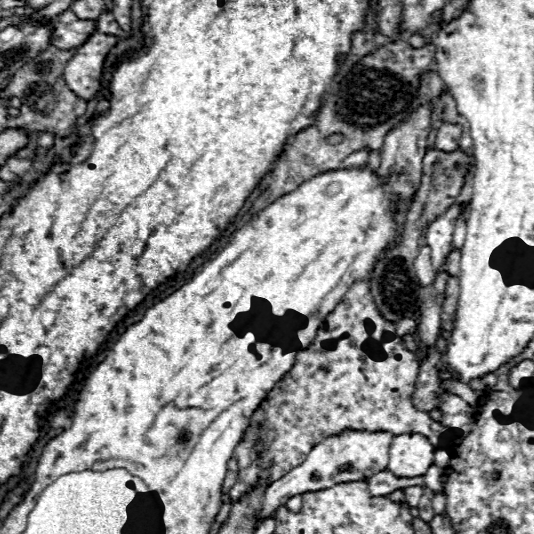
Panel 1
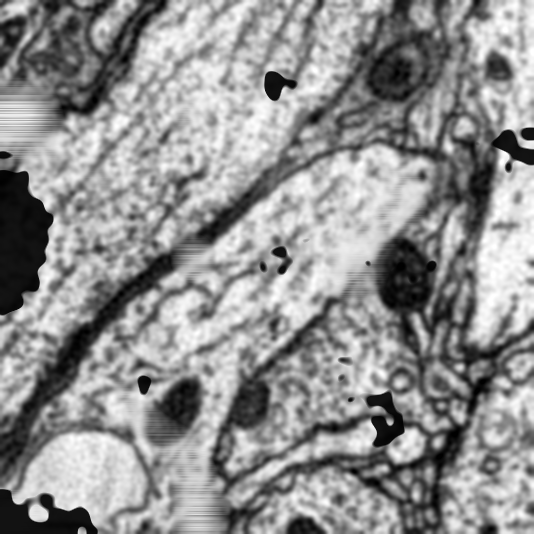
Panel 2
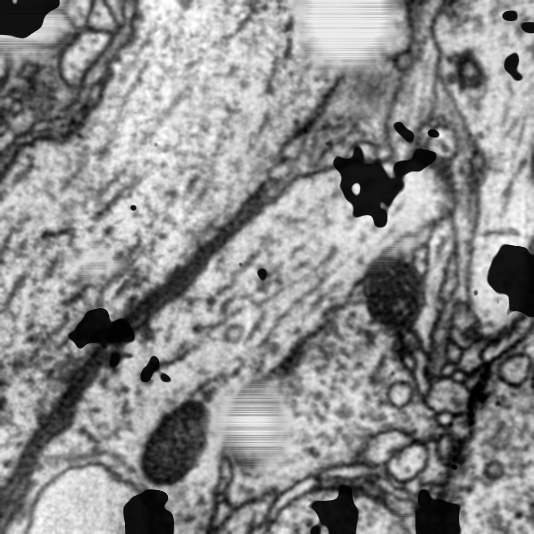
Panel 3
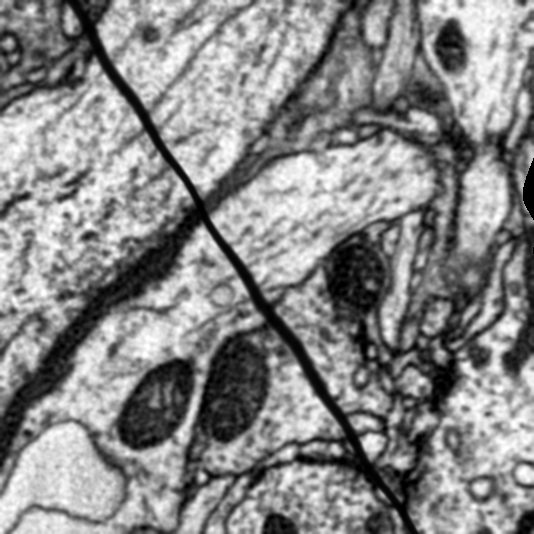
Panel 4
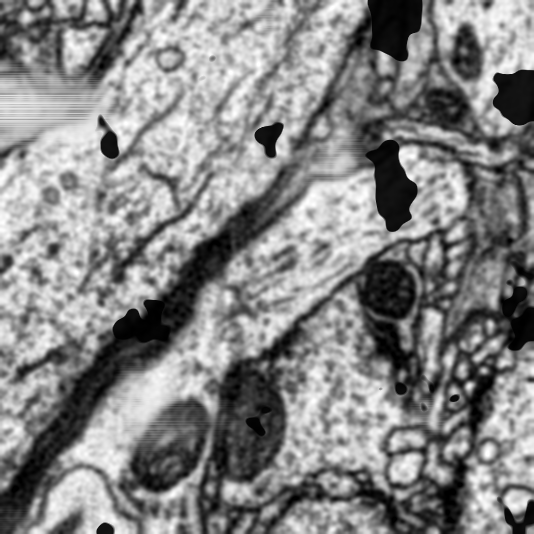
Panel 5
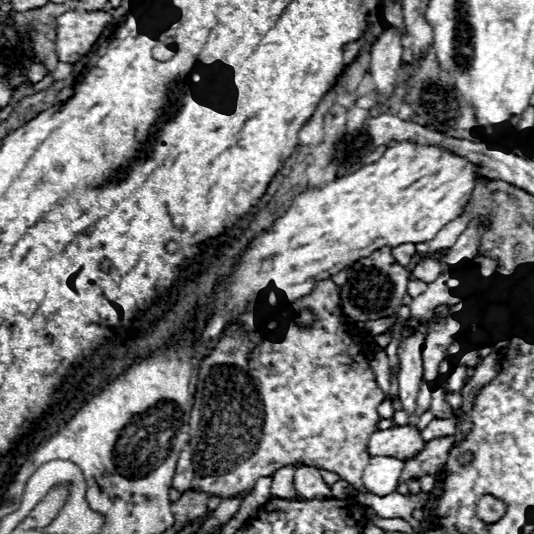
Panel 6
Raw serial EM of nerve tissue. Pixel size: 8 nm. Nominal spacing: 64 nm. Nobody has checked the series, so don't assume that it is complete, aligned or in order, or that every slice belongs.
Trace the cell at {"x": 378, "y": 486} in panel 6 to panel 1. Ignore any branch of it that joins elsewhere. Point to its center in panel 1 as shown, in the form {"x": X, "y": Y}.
{"x": 410, "y": 455}

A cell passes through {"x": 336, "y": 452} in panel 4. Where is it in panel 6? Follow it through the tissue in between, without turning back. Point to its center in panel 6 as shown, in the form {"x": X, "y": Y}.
{"x": 310, "y": 486}

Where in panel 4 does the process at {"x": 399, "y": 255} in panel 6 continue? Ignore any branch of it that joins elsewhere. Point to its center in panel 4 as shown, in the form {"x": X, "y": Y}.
{"x": 390, "y": 238}

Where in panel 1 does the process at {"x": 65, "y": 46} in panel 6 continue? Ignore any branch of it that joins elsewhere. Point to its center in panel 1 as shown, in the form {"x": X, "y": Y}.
{"x": 83, "y": 75}

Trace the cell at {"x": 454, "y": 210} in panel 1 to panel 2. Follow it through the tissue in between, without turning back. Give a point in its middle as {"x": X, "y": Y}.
{"x": 455, "y": 232}

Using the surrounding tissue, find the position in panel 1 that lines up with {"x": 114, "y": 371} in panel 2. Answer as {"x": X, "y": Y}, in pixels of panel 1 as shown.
{"x": 113, "y": 407}

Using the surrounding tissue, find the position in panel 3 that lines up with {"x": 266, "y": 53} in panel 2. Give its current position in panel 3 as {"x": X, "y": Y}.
{"x": 240, "y": 78}

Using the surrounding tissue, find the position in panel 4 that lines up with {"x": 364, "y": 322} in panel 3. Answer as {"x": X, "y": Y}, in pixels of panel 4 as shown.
{"x": 327, "y": 306}

